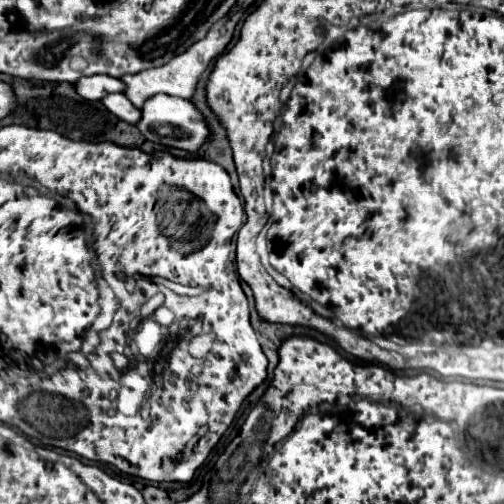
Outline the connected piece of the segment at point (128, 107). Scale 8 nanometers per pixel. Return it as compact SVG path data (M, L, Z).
M119 92L101 98L101 104L103 104L113 116L117 116L119 120L125 120L125 122L129 122L129 124L135 124L135 122L141 118L141 110L135 108L129 100L125 100L125 96L121 96Z

